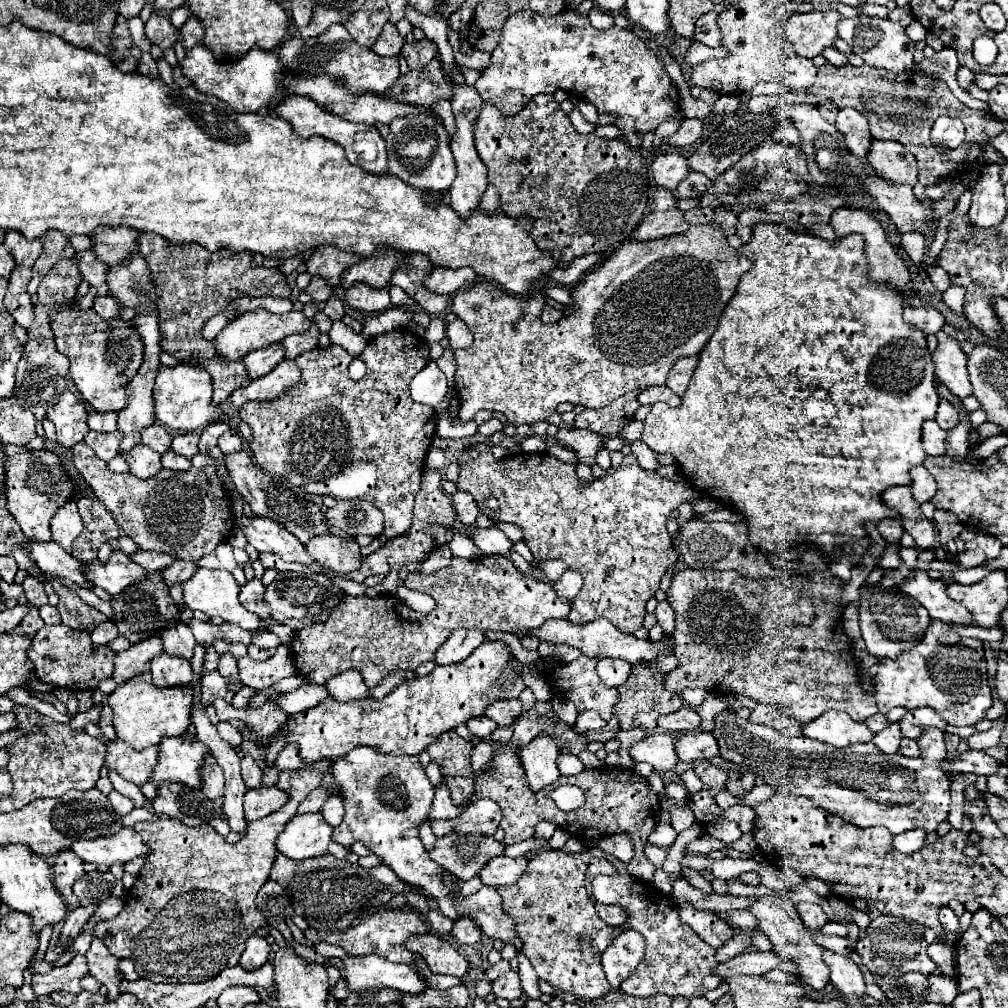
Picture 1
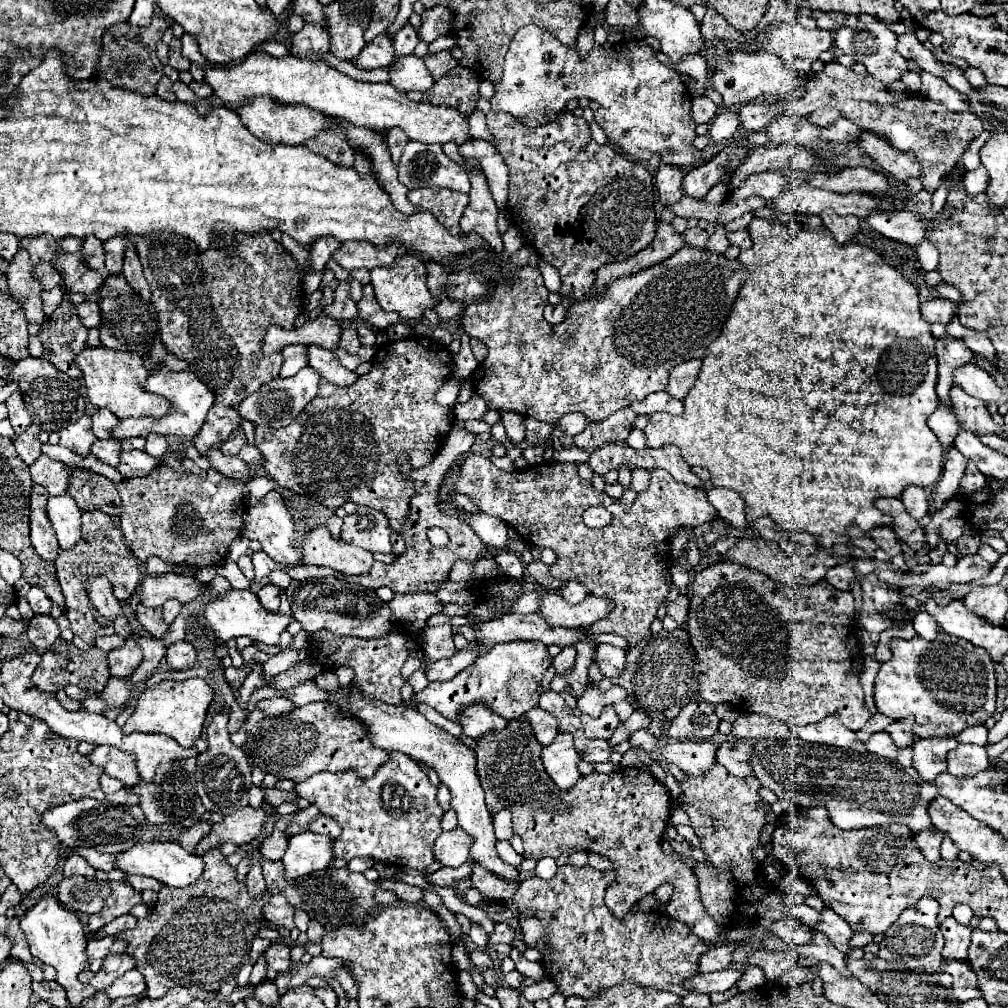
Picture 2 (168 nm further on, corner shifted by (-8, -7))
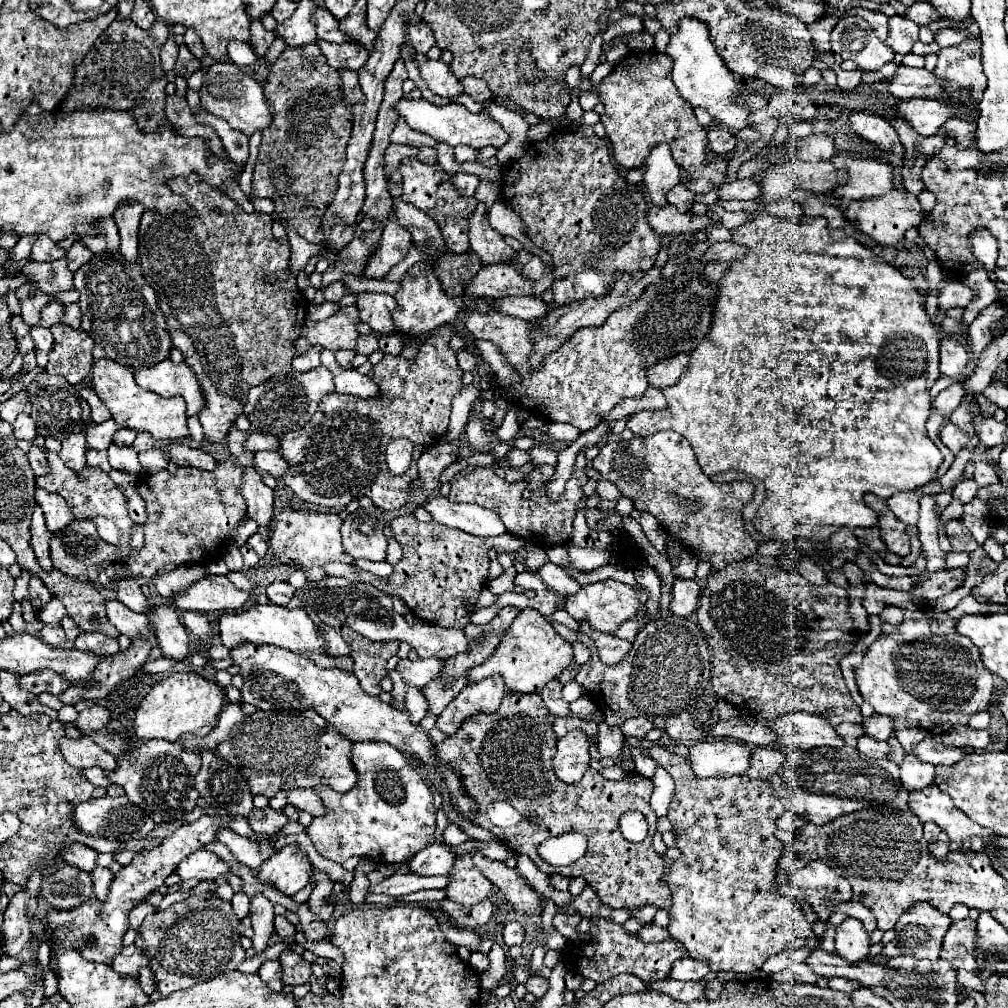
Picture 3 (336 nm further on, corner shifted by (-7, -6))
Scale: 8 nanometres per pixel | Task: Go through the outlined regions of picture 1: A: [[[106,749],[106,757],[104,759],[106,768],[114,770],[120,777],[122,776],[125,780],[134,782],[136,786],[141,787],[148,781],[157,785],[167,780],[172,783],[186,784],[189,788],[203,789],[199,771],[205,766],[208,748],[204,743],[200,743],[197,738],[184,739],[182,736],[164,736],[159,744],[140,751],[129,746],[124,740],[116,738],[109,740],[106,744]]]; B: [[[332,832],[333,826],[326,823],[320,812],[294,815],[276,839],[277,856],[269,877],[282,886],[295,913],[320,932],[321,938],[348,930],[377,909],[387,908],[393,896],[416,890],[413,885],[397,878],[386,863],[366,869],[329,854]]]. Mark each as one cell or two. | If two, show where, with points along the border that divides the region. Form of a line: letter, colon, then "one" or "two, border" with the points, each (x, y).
A: two, border (157, 744), (157, 757), (148, 777), (149, 780)
B: two, border (277, 853), (282, 853), (296, 861), (327, 853)

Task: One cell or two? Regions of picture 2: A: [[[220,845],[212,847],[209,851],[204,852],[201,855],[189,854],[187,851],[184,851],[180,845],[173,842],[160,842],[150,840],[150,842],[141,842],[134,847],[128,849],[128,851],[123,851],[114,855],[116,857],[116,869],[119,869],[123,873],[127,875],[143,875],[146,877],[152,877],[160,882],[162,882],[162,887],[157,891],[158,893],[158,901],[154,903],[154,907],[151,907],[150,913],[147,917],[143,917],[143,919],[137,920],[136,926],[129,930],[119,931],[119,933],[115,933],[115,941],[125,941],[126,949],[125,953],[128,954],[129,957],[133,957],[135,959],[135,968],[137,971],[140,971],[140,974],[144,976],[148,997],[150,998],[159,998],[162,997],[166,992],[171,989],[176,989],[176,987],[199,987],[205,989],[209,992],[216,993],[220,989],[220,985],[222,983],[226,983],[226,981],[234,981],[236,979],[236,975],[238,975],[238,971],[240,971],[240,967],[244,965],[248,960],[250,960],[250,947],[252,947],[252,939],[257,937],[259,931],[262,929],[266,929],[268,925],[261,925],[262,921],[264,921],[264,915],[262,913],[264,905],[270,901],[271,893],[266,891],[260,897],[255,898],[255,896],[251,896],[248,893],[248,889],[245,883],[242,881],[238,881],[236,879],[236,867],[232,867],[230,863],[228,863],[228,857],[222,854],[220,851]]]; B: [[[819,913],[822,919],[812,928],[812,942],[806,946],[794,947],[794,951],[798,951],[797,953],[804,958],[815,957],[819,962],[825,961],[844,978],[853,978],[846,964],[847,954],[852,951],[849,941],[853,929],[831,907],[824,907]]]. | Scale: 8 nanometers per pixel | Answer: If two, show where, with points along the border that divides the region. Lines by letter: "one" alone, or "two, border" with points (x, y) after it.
A: two, border (202, 856), (203, 869), (196, 880), (180, 887), (162, 884)
B: two, border (813, 930), (815, 929), (824, 935), (833, 946), (846, 954)

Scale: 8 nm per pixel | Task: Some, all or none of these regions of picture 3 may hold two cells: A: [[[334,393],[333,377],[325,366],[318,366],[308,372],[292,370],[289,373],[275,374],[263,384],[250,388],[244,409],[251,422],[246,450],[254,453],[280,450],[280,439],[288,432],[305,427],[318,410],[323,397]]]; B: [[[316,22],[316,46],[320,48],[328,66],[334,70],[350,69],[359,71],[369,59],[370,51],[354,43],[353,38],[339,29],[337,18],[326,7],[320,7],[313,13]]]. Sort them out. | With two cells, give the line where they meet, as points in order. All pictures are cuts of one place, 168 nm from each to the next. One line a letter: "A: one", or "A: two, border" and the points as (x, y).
A: two, border (250, 432), (262, 431), (270, 433), (279, 439)
B: two, border (318, 39), (335, 43), (353, 43)

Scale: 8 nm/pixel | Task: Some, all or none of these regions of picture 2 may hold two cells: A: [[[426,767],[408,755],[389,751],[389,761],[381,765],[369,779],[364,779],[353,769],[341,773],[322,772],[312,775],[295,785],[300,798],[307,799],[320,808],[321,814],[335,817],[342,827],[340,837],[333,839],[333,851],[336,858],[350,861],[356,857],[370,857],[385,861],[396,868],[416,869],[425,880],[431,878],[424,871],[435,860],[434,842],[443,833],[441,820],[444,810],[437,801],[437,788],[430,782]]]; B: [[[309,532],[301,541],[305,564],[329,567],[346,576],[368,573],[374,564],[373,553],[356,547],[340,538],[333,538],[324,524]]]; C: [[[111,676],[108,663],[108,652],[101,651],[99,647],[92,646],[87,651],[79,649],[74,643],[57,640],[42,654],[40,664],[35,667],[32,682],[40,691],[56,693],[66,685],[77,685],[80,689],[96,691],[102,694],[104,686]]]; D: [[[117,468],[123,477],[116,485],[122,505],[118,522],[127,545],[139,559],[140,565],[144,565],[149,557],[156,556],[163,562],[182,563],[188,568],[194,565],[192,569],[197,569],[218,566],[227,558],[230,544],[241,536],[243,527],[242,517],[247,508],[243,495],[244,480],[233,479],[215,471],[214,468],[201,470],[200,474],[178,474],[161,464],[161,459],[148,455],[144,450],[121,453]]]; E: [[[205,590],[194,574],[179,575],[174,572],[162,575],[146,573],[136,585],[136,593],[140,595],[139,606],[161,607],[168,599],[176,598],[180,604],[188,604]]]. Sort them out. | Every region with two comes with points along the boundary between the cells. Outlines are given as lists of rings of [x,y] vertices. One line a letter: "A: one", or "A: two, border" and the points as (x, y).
A: one
B: one
C: one
D: two, border (160, 463), (150, 474), (123, 478)
E: one

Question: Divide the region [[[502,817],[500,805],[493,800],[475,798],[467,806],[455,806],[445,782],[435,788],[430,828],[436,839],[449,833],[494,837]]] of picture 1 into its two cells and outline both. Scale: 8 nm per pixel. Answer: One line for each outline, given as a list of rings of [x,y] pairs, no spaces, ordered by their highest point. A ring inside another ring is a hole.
[[[442,782],[435,788],[435,795],[430,812],[431,820],[450,820],[457,818],[457,816],[464,812],[464,809],[465,806],[455,806],[452,803],[451,795],[445,782]]]
[[[475,798],[465,806],[457,818],[450,820],[431,820],[430,828],[434,836],[441,838],[456,833],[458,836],[492,836],[499,828],[503,813],[500,805],[488,798]]]

